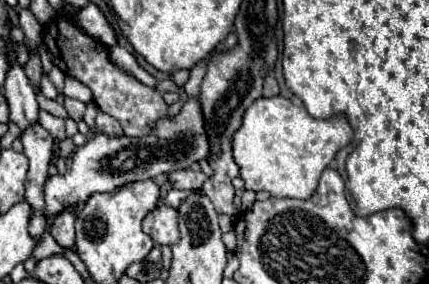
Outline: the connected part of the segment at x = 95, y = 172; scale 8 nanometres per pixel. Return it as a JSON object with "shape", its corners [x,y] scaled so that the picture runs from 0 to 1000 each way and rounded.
{"shape":[[[438,349],[424,391],[396,426],[373,419],[345,482],[252,482],[224,468],[200,511],[182,518],[168,546],[168,588],[149,616],[121,616],[103,644],[103,757],[126,764],[154,729],[200,715],[214,680],[266,673],[294,644],[354,630],[373,609],[438,595],[448,574],[480,560],[485,482],[471,433],[466,363]]]}

